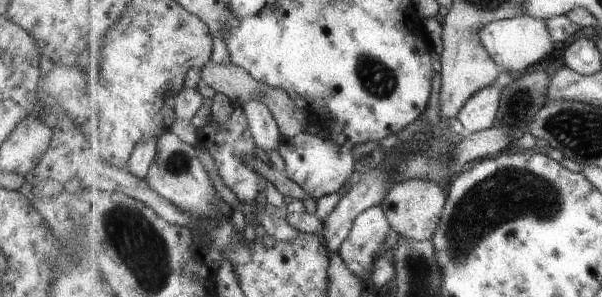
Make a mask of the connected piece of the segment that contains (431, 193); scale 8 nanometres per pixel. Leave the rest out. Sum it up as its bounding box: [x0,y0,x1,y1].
[381,178,447,241]

